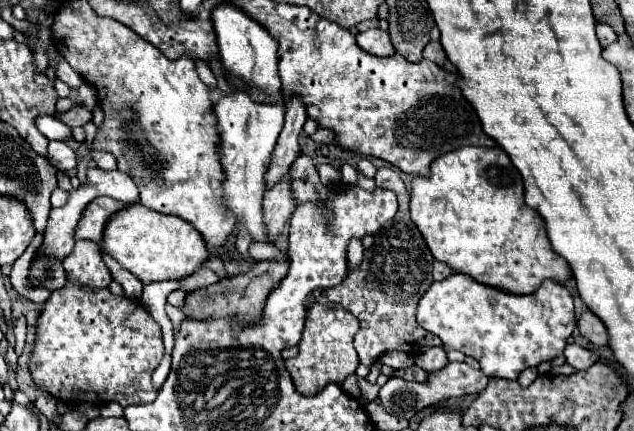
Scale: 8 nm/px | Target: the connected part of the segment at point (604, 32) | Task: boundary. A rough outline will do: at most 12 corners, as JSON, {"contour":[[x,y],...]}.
{"contour":[[597,23],[597,39],[609,45],[617,39],[613,27]]}

